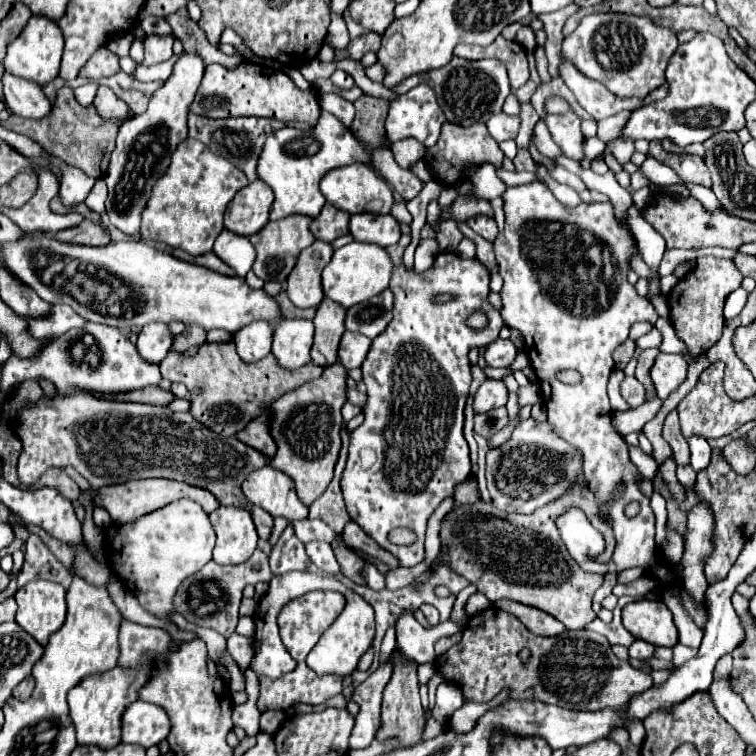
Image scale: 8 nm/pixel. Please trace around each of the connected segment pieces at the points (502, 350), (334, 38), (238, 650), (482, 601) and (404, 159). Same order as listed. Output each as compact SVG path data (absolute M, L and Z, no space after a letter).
M497 338L485 350L485 362L491 368L507 368L515 360L515 356L517 356L517 350L511 340Z
M331 2L327 4L330 10L331 23L328 28L328 40L335 50L347 47L350 42L349 32L342 17L337 16L331 9Z
M233 634L233 636L227 638L227 650L237 662L242 675L244 675L251 658L253 658L253 640L239 636L239 634Z
M477 592L477 594L473 594L473 596L465 602L465 616L471 618L473 614L477 614L477 612L489 608L489 606L491 606L491 602L489 602L481 592Z
M407 138L405 142L395 142L391 146L393 158L401 168L411 168L417 160L421 160L421 154L425 154L425 148L419 142L413 142L413 138Z

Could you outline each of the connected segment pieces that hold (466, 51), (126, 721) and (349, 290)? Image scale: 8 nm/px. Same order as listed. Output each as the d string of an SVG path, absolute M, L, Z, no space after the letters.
M503 36L495 38L495 42L489 44L489 46L459 44L459 46L455 46L453 54L459 56L459 58L465 58L465 60L481 60L481 58L501 60L507 66L511 90L521 88L529 80L529 68L527 68L525 50L517 42L509 42Z
M137 700L123 714L123 742L143 748L157 746L171 732L171 720L159 706Z
M351 242L339 250L335 250L331 262L323 270L323 292L333 302L339 302L343 308L351 308L359 302L365 302L377 294L381 294L391 280L393 262L385 248L377 244Z

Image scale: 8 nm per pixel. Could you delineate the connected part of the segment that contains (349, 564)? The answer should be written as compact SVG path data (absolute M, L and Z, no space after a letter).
M333 542L333 552L335 552L337 562L341 566L341 574L347 576L349 580L353 580L355 584L363 584L365 586L365 578L361 576L365 562L355 552L351 552L345 542L343 544L335 544Z

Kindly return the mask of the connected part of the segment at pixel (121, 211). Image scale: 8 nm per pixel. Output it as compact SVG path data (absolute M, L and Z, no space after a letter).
M183 54L173 66L173 74L151 96L149 108L143 114L125 120L119 128L117 146L111 154L111 164L103 180L109 188L109 198L105 204L109 222L127 236L139 232L141 212L145 208L145 202L149 200L153 182L169 166L169 158L177 144L187 138L187 114L201 84L203 72L205 64L199 54Z

